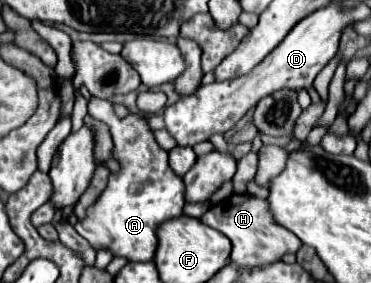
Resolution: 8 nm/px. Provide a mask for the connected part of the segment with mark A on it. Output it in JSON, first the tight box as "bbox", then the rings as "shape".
{"bbox":[74,97,184,261],"shape":[[[98,97],[88,99],[88,113],[110,127],[110,135],[114,141],[112,157],[120,163],[120,171],[108,177],[106,189],[86,209],[86,217],[80,219],[74,225],[74,229],[96,251],[110,249],[114,257],[124,257],[128,261],[152,261],[158,245],[156,239],[158,225],[182,215],[184,209],[182,177],[178,177],[170,169],[168,153],[156,143],[146,117],[128,113],[124,119],[118,119],[112,111],[112,103]]]}

